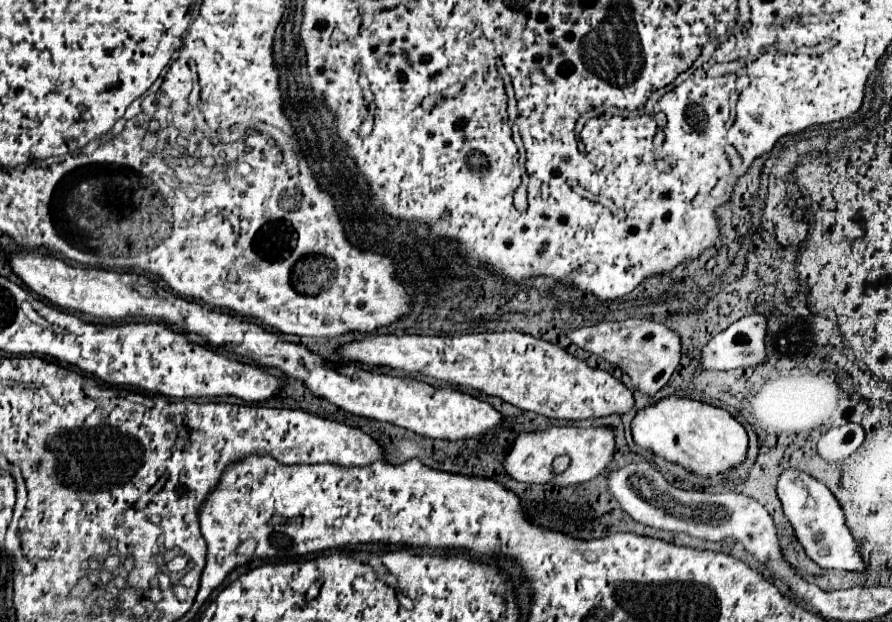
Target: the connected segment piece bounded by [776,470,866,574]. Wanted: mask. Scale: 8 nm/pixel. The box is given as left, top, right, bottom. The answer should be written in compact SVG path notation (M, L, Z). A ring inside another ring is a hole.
M788 470L778 480L778 498L784 508L784 516L794 528L794 534L798 542L802 544L808 558L812 558L820 568L830 570L846 570L846 572L858 572L862 574L866 570L866 562L860 554L860 546L854 540L852 532L846 526L844 510L834 498L834 494L818 480L814 480L808 474L802 474L798 470ZM806 490L816 500L816 508L804 508L806 504Z

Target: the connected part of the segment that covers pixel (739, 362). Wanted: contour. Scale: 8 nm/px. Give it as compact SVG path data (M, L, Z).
M752 312L734 324L730 324L724 332L716 334L708 346L702 350L702 366L708 370L732 370L732 368L756 368L766 362L766 318L758 312Z

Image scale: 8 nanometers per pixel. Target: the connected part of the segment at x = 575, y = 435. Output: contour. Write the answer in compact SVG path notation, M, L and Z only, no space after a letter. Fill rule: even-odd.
M552 426L546 430L536 432L518 432L516 446L508 452L504 458L504 472L524 484L558 484L558 486L570 486L570 484L582 484L592 478L596 478L614 456L614 434L608 428L576 428L576 426ZM558 454L568 454L572 458L570 468L562 474L556 474L552 470L552 460Z

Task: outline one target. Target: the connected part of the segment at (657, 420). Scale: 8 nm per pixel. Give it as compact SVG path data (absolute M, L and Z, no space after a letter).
M666 396L636 412L632 424L632 438L640 448L652 450L668 462L680 464L690 472L702 476L726 474L738 468L748 450L748 436L744 426L730 416L728 410L688 396Z

